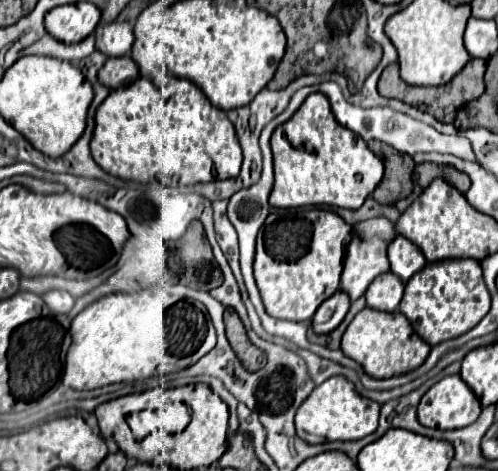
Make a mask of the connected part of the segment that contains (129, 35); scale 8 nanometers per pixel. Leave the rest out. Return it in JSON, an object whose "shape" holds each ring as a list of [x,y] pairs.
{"shape":[[[108,23],[98,25],[94,31],[96,37],[96,49],[102,51],[106,57],[122,57],[130,53],[130,47],[134,43],[132,23]]]}

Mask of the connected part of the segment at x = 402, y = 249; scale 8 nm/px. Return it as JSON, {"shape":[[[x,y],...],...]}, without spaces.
{"shape":[[[398,235],[396,239],[390,241],[388,261],[390,261],[390,271],[394,275],[398,275],[404,283],[426,265],[422,251],[412,241],[404,239],[402,235]]]}

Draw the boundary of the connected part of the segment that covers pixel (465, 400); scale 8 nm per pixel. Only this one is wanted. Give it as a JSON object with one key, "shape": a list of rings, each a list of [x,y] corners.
{"shape":[[[460,375],[434,383],[418,403],[418,421],[432,429],[460,429],[474,423],[482,407]]]}

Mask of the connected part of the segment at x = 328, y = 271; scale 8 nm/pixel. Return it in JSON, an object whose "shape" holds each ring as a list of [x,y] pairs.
{"shape":[[[272,209],[256,243],[254,279],[268,315],[288,321],[310,321],[316,307],[340,287],[340,271],[352,225],[332,211]]]}

